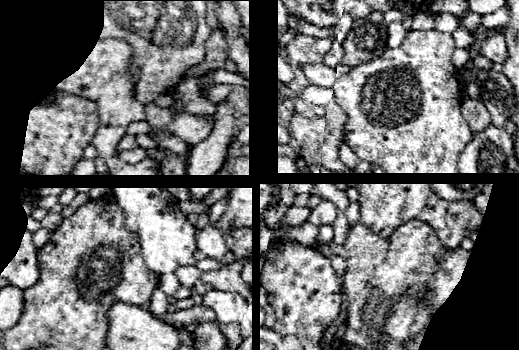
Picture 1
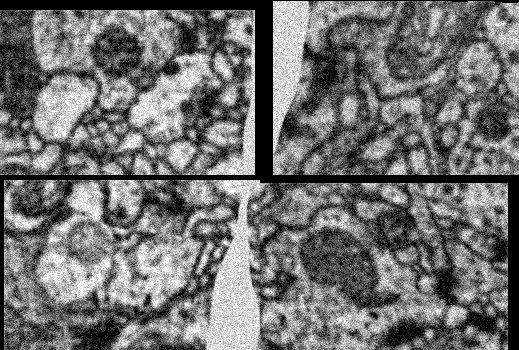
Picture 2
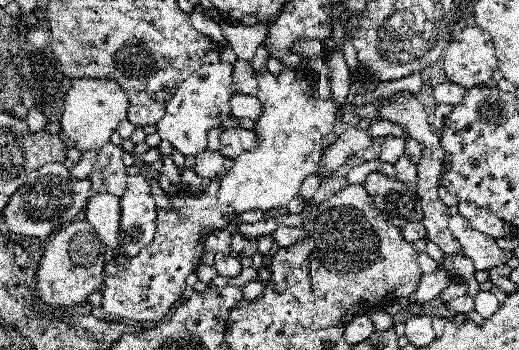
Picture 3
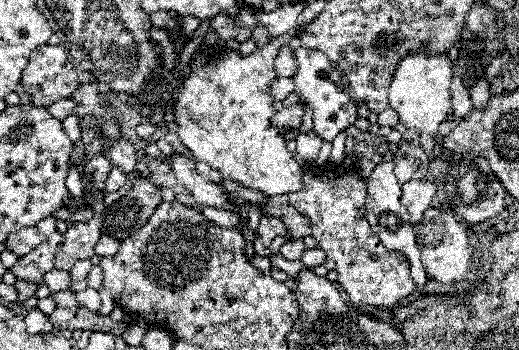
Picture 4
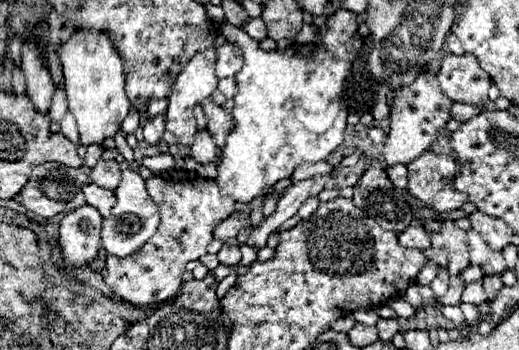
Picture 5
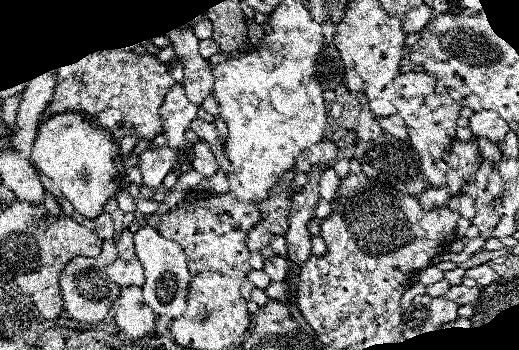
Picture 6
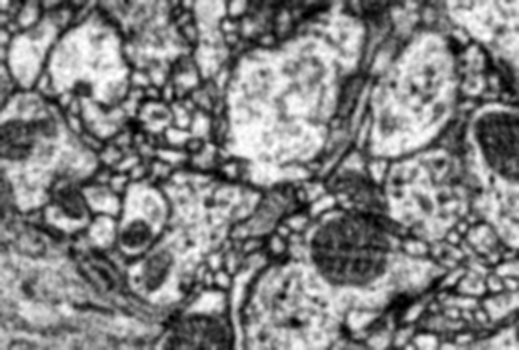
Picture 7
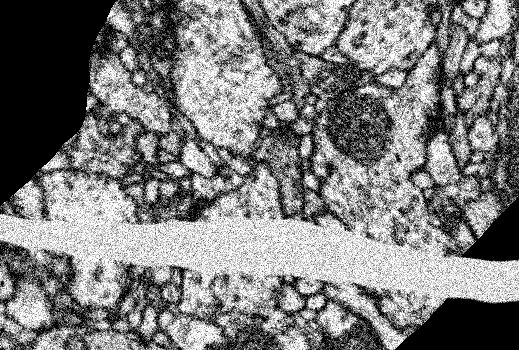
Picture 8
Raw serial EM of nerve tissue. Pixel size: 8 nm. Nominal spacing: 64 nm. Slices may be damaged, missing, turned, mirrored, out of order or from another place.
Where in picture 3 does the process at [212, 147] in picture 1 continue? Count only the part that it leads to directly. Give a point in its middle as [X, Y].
[233, 140]

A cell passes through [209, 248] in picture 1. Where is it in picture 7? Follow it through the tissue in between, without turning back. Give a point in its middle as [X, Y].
[201, 129]

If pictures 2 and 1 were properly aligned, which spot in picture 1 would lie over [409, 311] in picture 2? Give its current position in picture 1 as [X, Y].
[433, 71]

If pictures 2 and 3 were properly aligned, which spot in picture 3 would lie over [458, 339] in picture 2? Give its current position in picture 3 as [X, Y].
[433, 311]

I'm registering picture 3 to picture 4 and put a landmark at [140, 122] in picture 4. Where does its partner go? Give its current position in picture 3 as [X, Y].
[379, 106]

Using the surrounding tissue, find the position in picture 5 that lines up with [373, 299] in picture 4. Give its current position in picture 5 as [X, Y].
[145, 298]

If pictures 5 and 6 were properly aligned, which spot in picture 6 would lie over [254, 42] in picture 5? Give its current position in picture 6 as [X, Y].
[214, 58]

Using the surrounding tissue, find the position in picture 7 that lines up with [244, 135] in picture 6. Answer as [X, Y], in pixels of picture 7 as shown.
[244, 129]

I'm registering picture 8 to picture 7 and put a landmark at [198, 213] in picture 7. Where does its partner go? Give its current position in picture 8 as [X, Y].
[236, 289]

